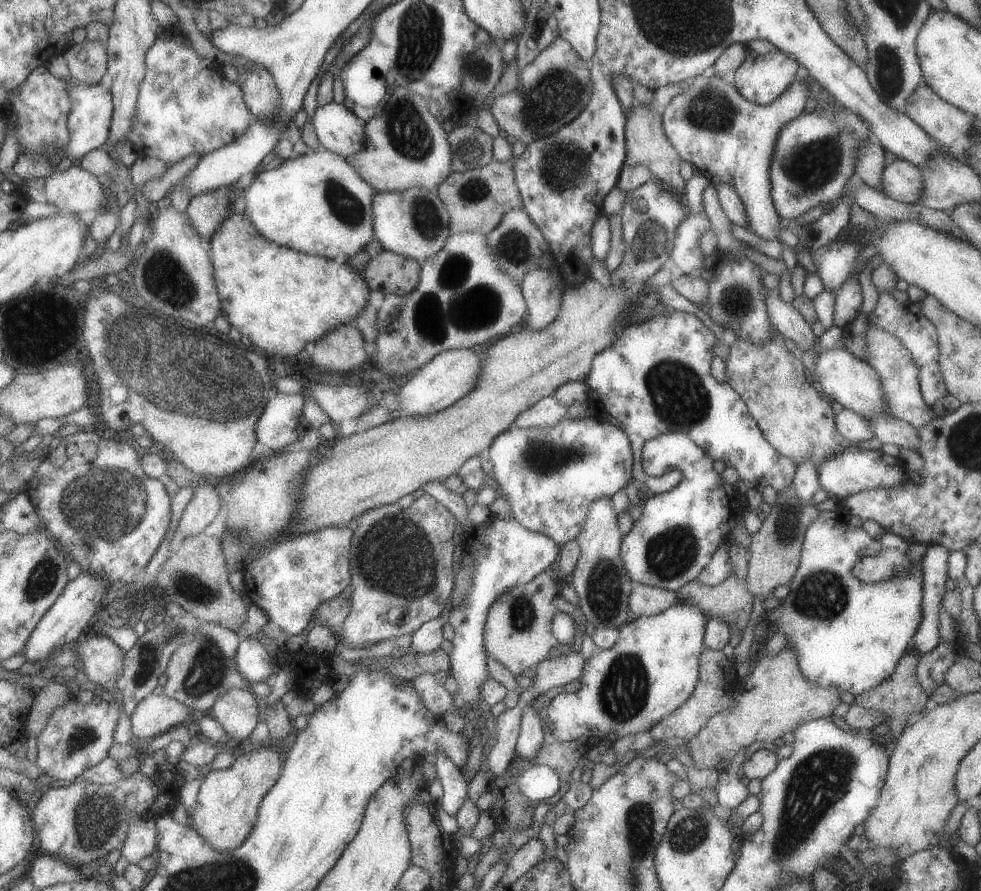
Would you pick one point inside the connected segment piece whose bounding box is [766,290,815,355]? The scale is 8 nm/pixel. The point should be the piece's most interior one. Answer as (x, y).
(786, 320)

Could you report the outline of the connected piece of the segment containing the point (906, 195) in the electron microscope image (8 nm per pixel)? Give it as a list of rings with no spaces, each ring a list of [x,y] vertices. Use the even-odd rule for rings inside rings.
[[[895,158],[884,166],[882,193],[900,203],[913,205],[921,202],[922,176],[920,168],[909,161]]]

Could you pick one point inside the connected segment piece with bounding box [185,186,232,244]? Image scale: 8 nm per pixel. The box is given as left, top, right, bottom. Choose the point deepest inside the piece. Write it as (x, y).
(206, 210)

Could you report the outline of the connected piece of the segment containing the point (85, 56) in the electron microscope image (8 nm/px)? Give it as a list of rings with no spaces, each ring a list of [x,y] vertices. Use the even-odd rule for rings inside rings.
[[[87,42],[76,44],[73,49],[67,48],[62,54],[66,61],[72,80],[86,85],[97,84],[106,72],[106,47],[103,42]]]

